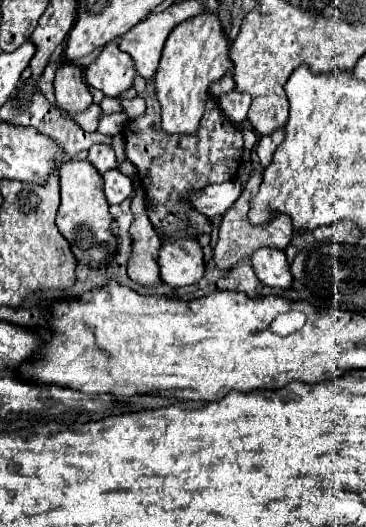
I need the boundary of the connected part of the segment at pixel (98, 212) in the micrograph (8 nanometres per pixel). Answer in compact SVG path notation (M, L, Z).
M68 159L60 167L60 199L62 201L60 201L56 225L58 225L58 231L70 243L76 259L82 261L84 265L90 265L90 267L106 263L116 253L116 235L112 233L112 215L108 213L108 201L104 199L102 185L104 185L102 175L96 171L96 167L88 159Z

